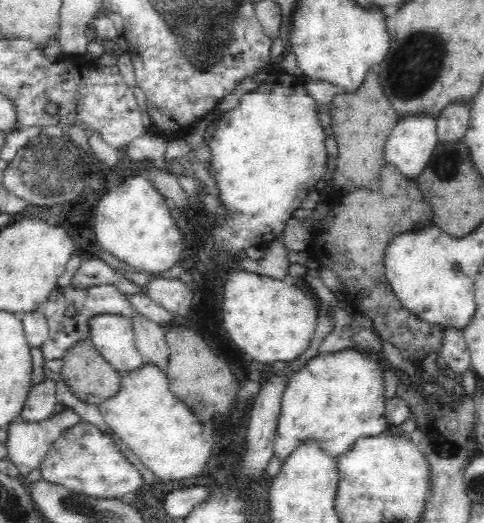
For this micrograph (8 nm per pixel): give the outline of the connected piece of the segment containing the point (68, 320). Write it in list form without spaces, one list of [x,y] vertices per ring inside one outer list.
[[[115,284],[91,286],[87,289],[77,289],[72,285],[63,289],[55,288],[43,303],[42,310],[49,326],[48,338],[40,347],[44,359],[60,359],[65,349],[71,349],[71,345],[75,345],[75,342],[89,338],[89,322],[87,321],[91,317],[101,313],[111,313],[131,318],[137,312],[133,304],[129,302],[129,298]]]

